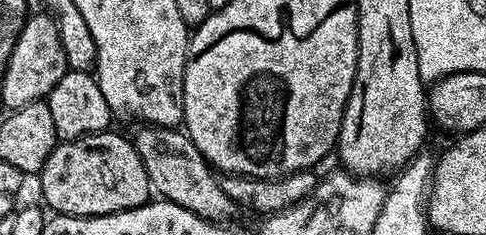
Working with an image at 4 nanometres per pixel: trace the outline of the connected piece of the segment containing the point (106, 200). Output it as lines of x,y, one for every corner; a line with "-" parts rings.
110,133
86,134
82,138
59,141
40,171
42,194
46,197
47,207
50,205
54,212
62,216
96,218
105,214
119,214
122,210
131,210
148,201
152,187
137,148
129,137
121,138
118,134

